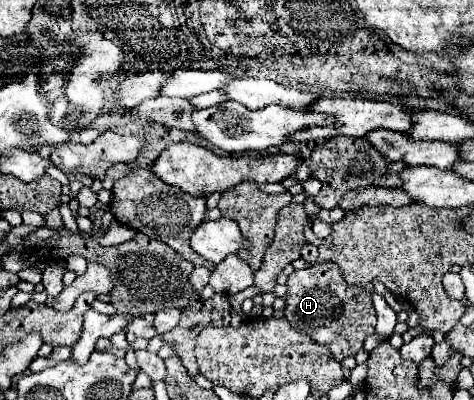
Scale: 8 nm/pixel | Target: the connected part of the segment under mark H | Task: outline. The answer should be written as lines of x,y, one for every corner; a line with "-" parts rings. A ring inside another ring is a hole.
321,262
303,270
295,270
285,284
287,296
283,314
289,324
295,330
307,334
311,340
329,346
339,362
347,356
355,356
365,338
375,332
377,316
371,302
371,292
347,284
343,280
341,268
335,262

